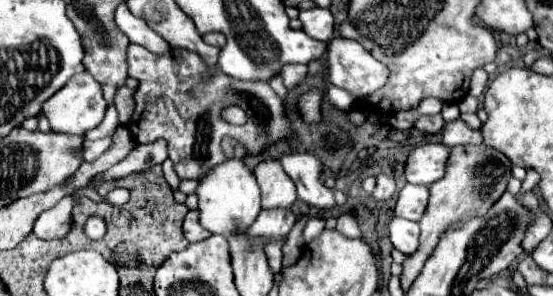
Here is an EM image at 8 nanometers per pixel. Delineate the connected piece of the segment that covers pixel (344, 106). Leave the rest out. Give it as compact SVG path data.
M325 67L325 85L327 85L327 97L331 104L342 110L349 110L355 106L356 100L349 92L329 82L327 67Z

